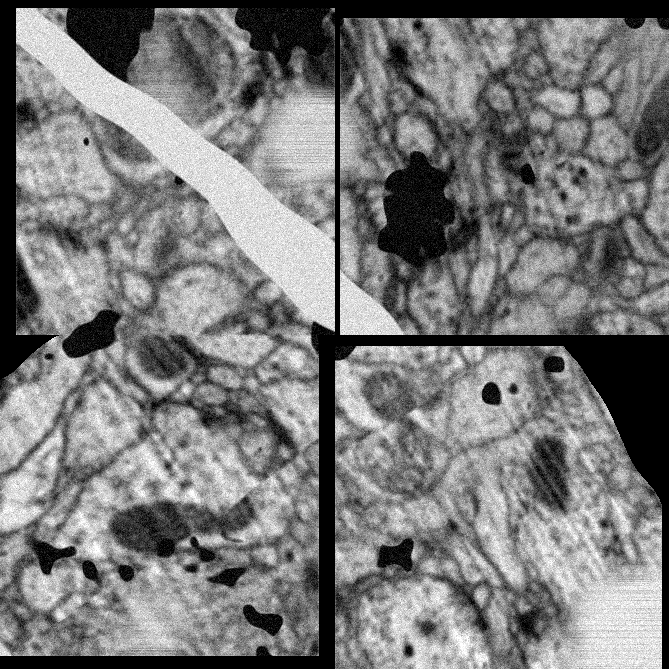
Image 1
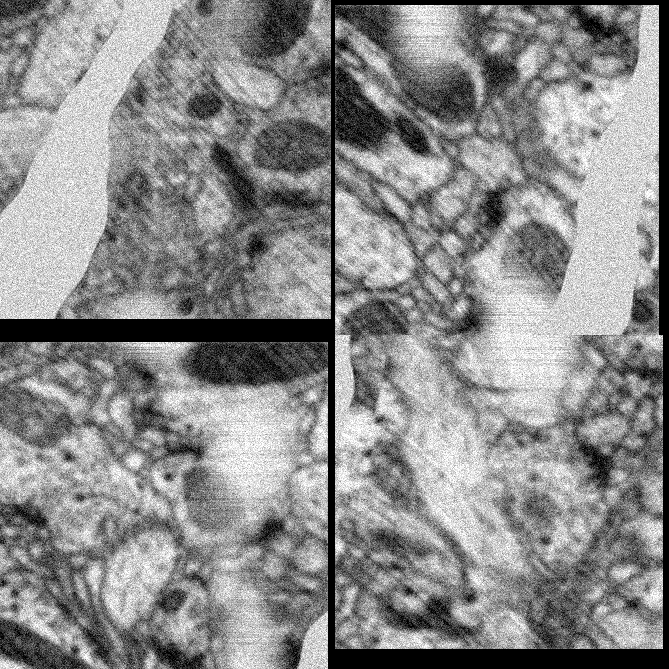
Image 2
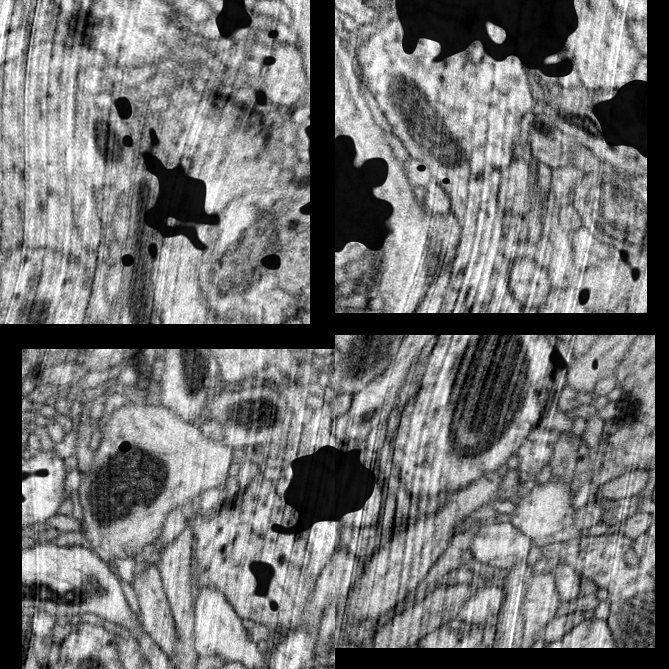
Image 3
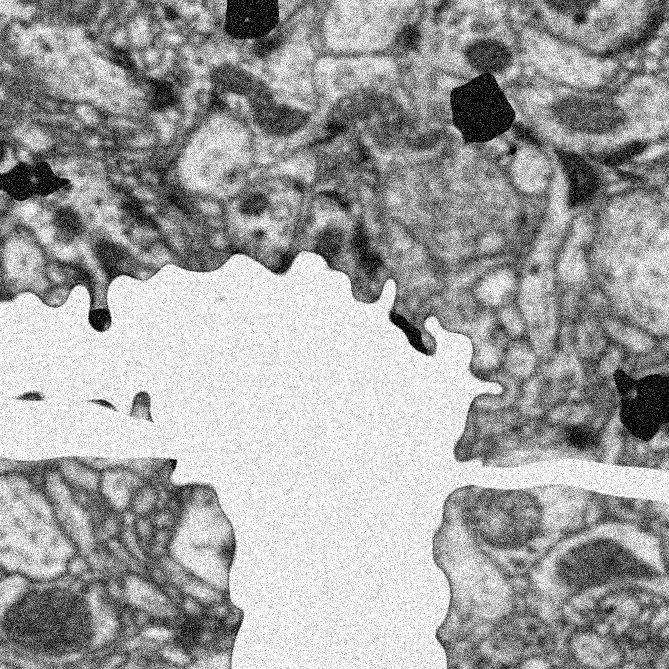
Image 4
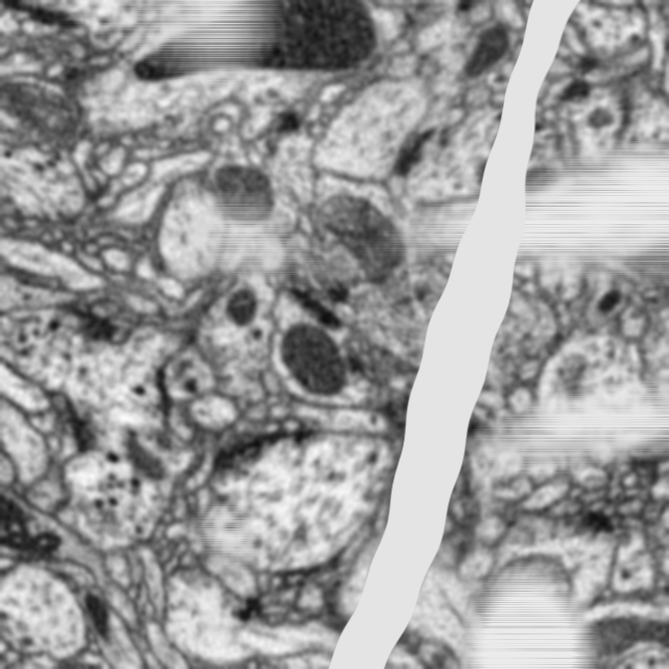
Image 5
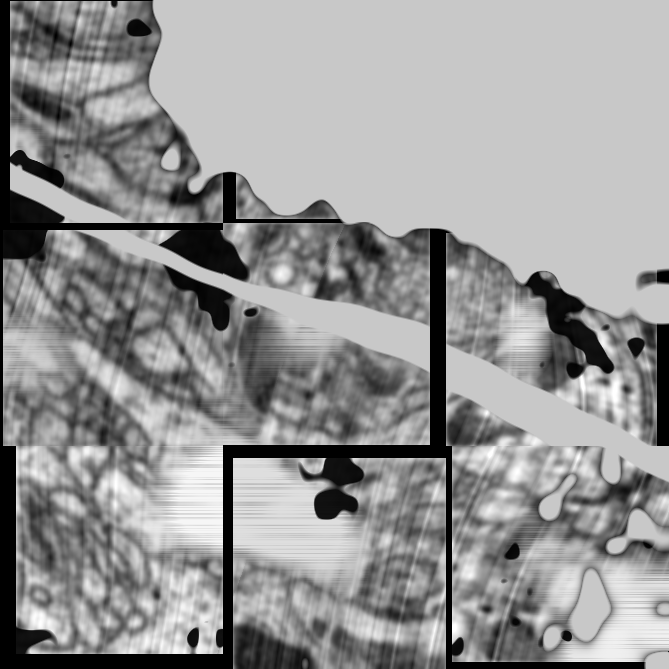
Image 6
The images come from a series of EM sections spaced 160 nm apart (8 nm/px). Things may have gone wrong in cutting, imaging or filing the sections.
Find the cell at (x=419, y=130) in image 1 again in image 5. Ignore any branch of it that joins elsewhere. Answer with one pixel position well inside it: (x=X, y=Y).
(x=211, y=412)

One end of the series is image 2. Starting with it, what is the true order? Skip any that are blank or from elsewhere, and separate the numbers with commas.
2, 4, 5, 1, 6, 3

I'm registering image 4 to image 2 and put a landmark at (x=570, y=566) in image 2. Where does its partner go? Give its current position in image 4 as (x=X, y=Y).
(x=525, y=574)

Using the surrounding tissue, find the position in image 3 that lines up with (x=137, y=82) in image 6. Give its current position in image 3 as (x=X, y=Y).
(x=187, y=595)

